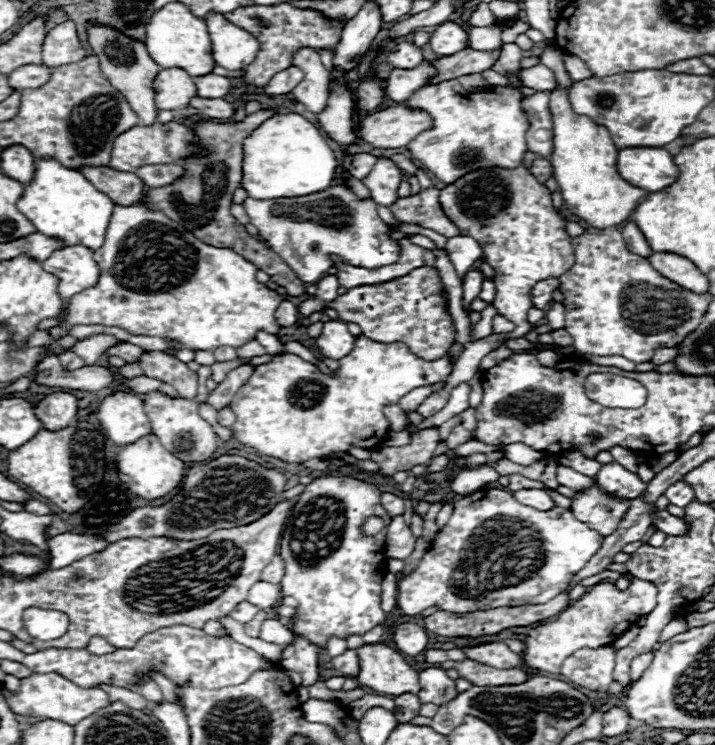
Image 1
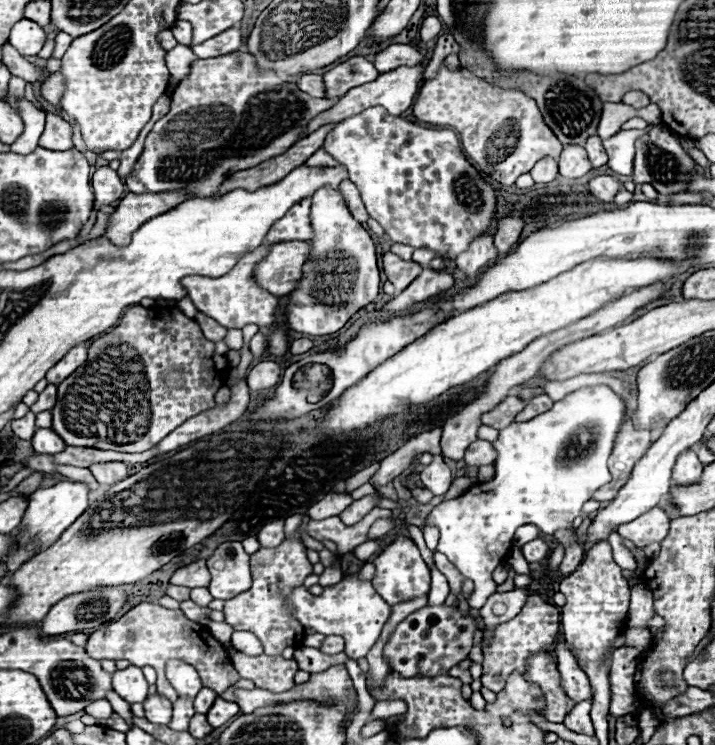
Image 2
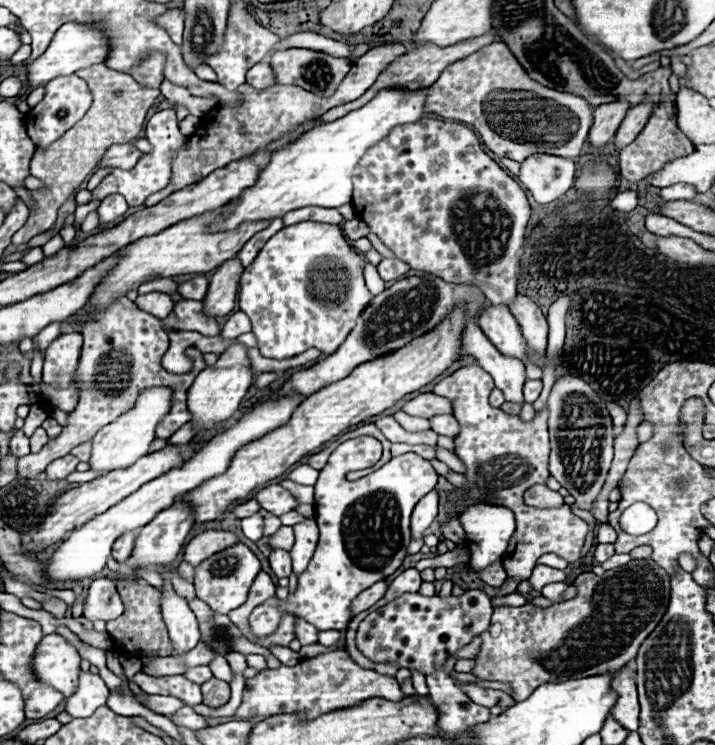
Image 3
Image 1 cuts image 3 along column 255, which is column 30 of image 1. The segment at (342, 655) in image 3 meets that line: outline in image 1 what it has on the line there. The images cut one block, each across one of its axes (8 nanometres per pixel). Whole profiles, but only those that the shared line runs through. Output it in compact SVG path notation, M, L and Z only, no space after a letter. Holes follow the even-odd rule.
M32 674L28 678L22 678L20 694L12 696L6 688L2 688L8 706L22 716L36 716L36 718L50 718L58 720L70 726L76 726L80 720L88 718L100 708L108 706L108 694L100 688L94 690L82 690L80 686L74 686L68 678L62 678L60 674Z

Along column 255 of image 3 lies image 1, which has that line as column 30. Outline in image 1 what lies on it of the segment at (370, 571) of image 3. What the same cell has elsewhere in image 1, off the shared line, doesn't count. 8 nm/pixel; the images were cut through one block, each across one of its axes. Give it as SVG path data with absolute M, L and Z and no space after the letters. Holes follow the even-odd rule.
M30 608L24 612L24 624L30 636L40 638L40 640L54 640L60 638L66 628L68 628L68 618L66 614L58 610L40 610L40 608Z

